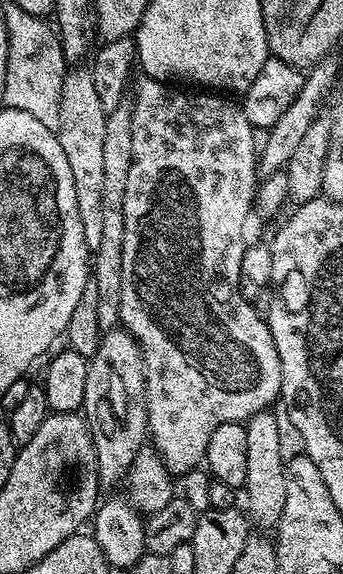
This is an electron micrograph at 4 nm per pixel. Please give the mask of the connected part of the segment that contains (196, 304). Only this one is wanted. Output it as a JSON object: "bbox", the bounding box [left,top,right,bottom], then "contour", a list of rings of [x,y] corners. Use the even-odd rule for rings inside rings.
{"bbox":[120,76,282,475],"contour":[[[141,76],[140,82],[135,82],[134,93],[136,89],[136,97],[132,101],[132,138],[130,139],[130,147],[132,148],[132,162],[130,163],[130,175],[126,175],[126,191],[122,199],[122,215],[124,216],[124,226],[126,227],[126,235],[122,235],[122,307],[120,308],[120,325],[128,330],[128,334],[140,344],[140,353],[144,357],[144,402],[148,408],[148,433],[150,434],[151,448],[155,449],[160,454],[164,465],[168,468],[168,472],[173,475],[185,473],[187,469],[197,468],[204,461],[204,452],[210,443],[210,435],[214,435],[214,427],[222,427],[222,423],[241,423],[247,422],[248,418],[253,417],[255,413],[263,412],[269,408],[268,405],[272,400],[277,400],[280,397],[280,384],[282,383],[282,367],[278,359],[278,351],[274,347],[274,339],[272,333],[268,329],[268,322],[265,318],[259,317],[255,313],[252,302],[248,301],[240,293],[240,264],[242,263],[242,255],[244,249],[240,245],[240,221],[244,221],[250,217],[250,210],[253,208],[253,201],[256,197],[256,188],[258,184],[258,137],[254,132],[252,124],[246,119],[243,108],[239,104],[236,105],[235,100],[229,99],[224,95],[217,95],[212,91],[188,91],[192,93],[183,93],[183,88],[173,87],[171,84],[163,81],[155,81],[153,77]]]}

